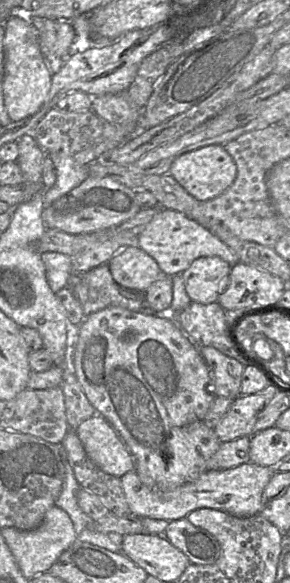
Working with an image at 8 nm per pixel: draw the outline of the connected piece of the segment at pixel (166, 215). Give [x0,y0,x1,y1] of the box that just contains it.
[136,208,238,277]

